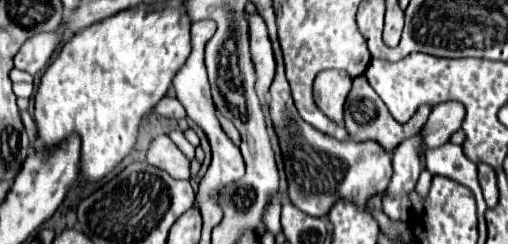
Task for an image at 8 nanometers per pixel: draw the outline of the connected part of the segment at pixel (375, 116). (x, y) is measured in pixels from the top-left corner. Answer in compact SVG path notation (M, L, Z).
M360 75L360 77L354 79L352 91L350 91L348 99L346 99L344 121L346 121L346 131L348 131L348 135L350 135L352 141L368 141L368 139L372 139L372 141L380 143L384 147L384 151L392 153L404 139L412 137L414 133L418 133L424 127L430 111L432 111L432 107L418 107L418 111L412 115L412 119L408 123L404 123L404 125L398 123L390 115L388 107L382 103L382 99L376 95L376 91L370 87L370 83L366 81L366 77Z

